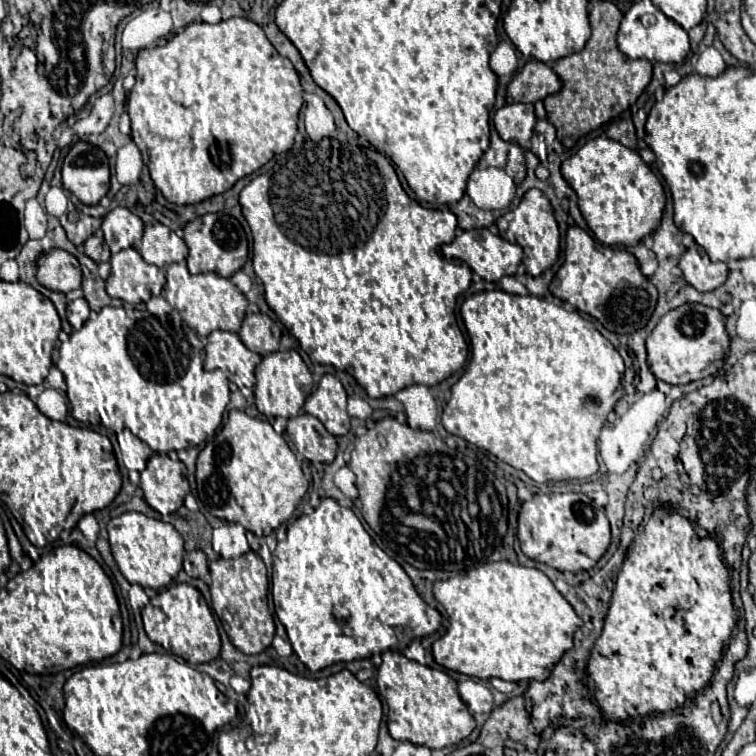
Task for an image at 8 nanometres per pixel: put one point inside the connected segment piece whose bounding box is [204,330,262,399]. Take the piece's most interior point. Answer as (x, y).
(224, 350)

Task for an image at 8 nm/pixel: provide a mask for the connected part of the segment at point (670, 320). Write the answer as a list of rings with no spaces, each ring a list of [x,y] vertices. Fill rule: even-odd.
[[[682,304],[666,312],[646,338],[646,360],[650,372],[658,380],[678,386],[716,374],[718,368],[724,364],[728,344],[730,338],[722,322],[720,310],[708,308],[704,304]]]

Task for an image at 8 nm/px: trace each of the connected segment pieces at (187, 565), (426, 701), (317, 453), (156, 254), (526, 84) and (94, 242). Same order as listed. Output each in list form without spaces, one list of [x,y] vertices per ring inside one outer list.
[[[202,550],[187,553],[183,560],[183,570],[195,579],[201,579],[209,572],[208,559]]]
[[[384,652],[382,664],[378,666],[378,690],[388,702],[388,732],[394,740],[408,740],[412,744],[422,744],[432,750],[440,750],[446,746],[454,746],[470,736],[470,732],[476,728],[476,722],[472,714],[468,712],[466,704],[462,702],[458,694],[458,684],[454,678],[450,678],[442,670],[434,670],[430,666],[422,666],[414,660],[408,660],[400,652]]]
[[[310,414],[290,418],[286,434],[288,440],[296,444],[296,450],[310,462],[332,462],[336,456],[336,438]]]
[[[154,224],[144,230],[140,254],[148,264],[164,268],[172,262],[182,262],[188,256],[188,246],[174,230]]]
[[[532,60],[520,72],[516,72],[512,82],[508,84],[506,102],[508,104],[538,102],[550,94],[556,94],[560,86],[562,82],[550,66],[546,66],[544,62]]]
[[[98,230],[96,234],[92,234],[86,242],[86,256],[90,256],[94,262],[108,262],[110,260],[110,250],[102,238],[102,232]]]

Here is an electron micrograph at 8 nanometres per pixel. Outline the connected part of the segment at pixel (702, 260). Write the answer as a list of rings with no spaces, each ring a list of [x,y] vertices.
[[[698,244],[686,250],[678,266],[682,270],[682,278],[698,292],[716,290],[726,282],[728,276],[728,266],[724,262],[712,262],[706,250]]]

